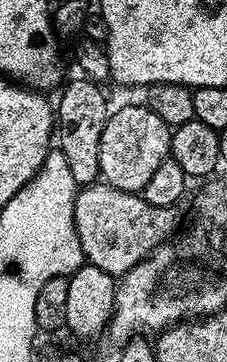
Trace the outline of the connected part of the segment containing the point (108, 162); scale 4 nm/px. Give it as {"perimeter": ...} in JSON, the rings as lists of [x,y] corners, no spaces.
{"perimeter":[[[144,104],[121,106],[118,110],[116,107],[103,128],[103,140],[99,140],[99,168],[103,181],[123,192],[141,194],[159,164],[170,157],[170,133],[171,127],[163,124],[163,120]]]}

